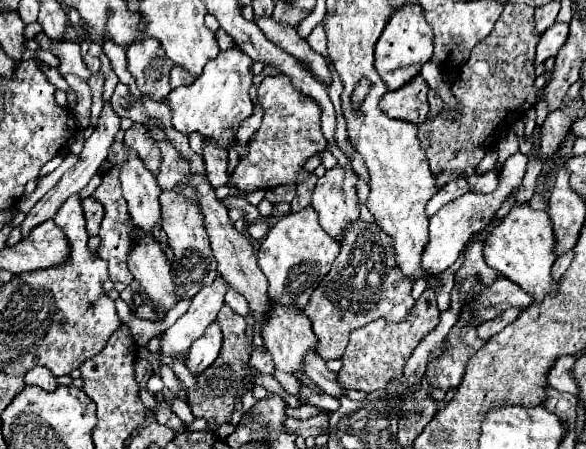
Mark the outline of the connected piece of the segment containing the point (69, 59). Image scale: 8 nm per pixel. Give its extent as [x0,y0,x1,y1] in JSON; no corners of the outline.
[35,33,91,80]

